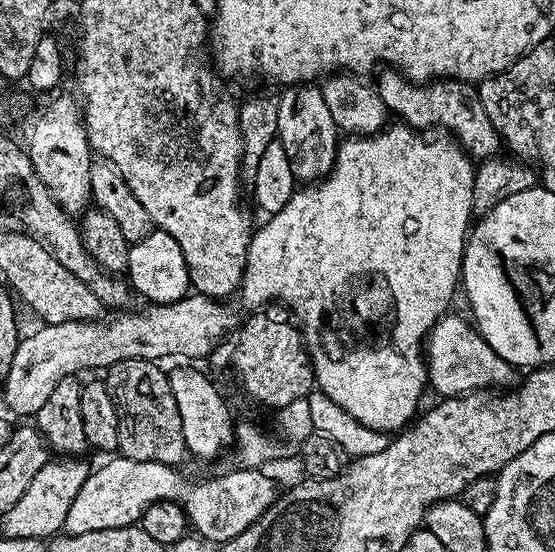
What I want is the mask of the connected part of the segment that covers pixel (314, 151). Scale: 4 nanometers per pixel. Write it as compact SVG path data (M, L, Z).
M291 85L284 95L278 96L277 141L289 157L296 180L303 185L311 185L329 175L339 152L341 132L325 105L322 90L315 85Z

